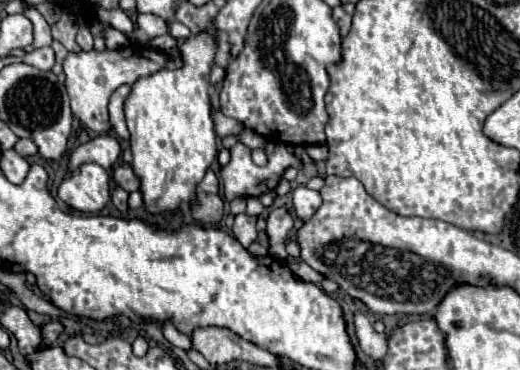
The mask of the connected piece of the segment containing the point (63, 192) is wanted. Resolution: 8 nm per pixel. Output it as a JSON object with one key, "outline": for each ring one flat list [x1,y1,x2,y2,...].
{"outline":[[81,164,59,184,59,198,79,212,99,212,109,202,109,174,99,164]]}

